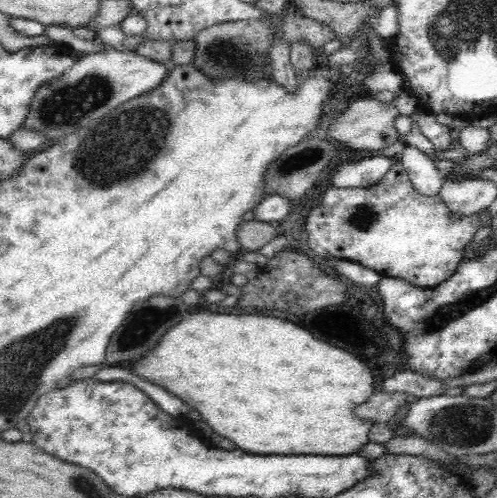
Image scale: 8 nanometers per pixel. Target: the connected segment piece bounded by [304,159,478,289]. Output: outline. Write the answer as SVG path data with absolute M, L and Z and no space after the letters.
M395 159L392 168L376 184L362 188L328 187L321 195L321 201L310 209L304 224L312 252L322 259L346 259L364 268L371 268L382 277L404 279L408 284L423 289L434 288L454 274L462 263L462 250L478 226L476 216L453 218L438 194L428 197L417 192L410 184L404 166Z

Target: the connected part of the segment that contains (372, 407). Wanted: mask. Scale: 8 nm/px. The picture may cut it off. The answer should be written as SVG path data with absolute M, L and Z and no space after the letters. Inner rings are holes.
M375 392L374 396L366 400L366 404L362 404L362 408L358 408L358 412L362 412L366 420L374 420L374 424L382 425L400 417L409 404L410 395L398 392L390 394Z

